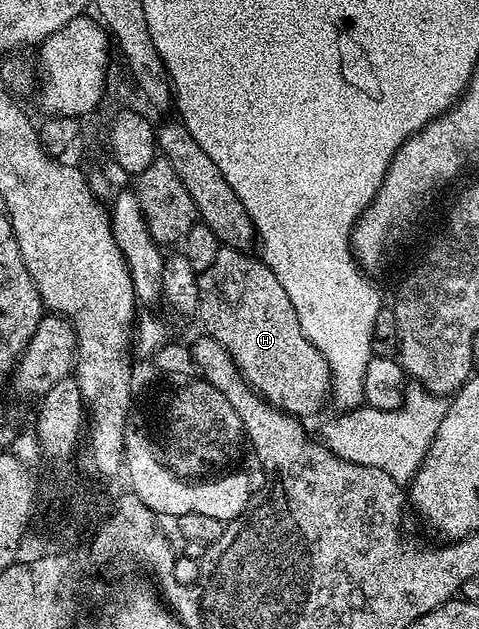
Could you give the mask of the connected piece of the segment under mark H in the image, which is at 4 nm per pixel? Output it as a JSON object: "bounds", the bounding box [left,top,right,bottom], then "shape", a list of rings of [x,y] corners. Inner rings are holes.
{"bounds":[196,247,332,419],"shape":[[[229,247],[219,248],[216,260],[213,261],[212,267],[208,267],[203,273],[198,274],[198,311],[196,314],[197,320],[202,320],[202,325],[207,334],[215,337],[221,345],[226,348],[228,355],[232,355],[232,359],[236,363],[236,367],[242,373],[242,378],[247,381],[250,388],[262,397],[265,401],[275,405],[277,409],[281,409],[283,413],[290,414],[291,417],[299,419],[307,419],[313,413],[318,413],[322,409],[322,404],[328,401],[332,393],[332,382],[330,379],[330,368],[328,363],[320,351],[316,351],[316,347],[312,347],[312,343],[304,335],[304,331],[300,331],[300,319],[296,319],[296,307],[292,307],[292,299],[288,299],[288,291],[284,291],[284,287],[280,287],[280,279],[276,279],[276,275],[266,265],[265,261],[257,256],[249,257],[249,252],[241,249],[231,249]]]}

